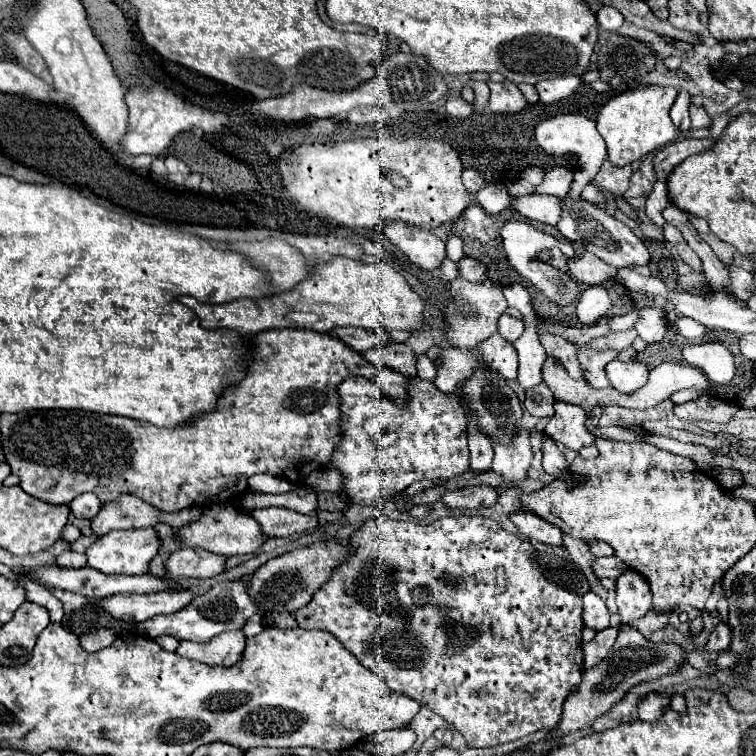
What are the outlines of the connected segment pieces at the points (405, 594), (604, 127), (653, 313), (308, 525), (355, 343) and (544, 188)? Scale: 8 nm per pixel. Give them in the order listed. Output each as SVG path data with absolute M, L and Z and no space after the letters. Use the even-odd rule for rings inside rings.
M459 515L459 517L443 517L429 525L419 525L413 521L373 519L351 535L349 545L351 545L351 555L343 563L339 563L337 569L333 569L333 575L313 595L309 605L295 611L295 619L301 629L323 629L333 633L343 643L343 647L357 657L357 661L363 667L383 677L393 691L409 695L419 703L427 703L437 715L441 715L467 739L469 747L495 747L531 735L539 729L553 729L559 723L563 701L569 697L569 691L573 691L581 681L583 603L579 595L553 583L553 579L549 577L547 561L543 561L543 555L535 549L531 541L503 531L493 519ZM385 561L391 561L391 567L387 567Z
M647 85L617 95L609 103L605 103L597 115L597 131L607 143L607 159L617 167L625 167L673 143L679 133L669 117L669 109L675 99L677 99L675 87Z
M643 309L639 313L639 319L635 321L635 329L639 337L643 337L647 343L661 341L667 331L665 313L661 309Z
M281 506L265 507L265 509L255 509L249 513L257 523L261 523L263 533L269 537L291 537L295 533L311 531L315 529L317 523L317 513L301 515L297 511L285 509Z
M337 327L331 331L331 335L337 335L343 343L347 343L351 349L359 353L389 345L389 333L385 329L379 329L373 333L359 327Z
M553 167L545 173L543 183L537 187L537 193L563 195L561 189L569 189L573 183L573 171L567 167Z

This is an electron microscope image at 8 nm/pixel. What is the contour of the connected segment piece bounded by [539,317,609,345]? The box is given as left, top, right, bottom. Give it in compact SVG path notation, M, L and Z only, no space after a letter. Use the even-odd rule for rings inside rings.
M603 317L601 321L597 321L597 325L583 325L581 329L569 329L569 327L561 327L561 325L549 325L549 323L539 323L539 331L541 333L555 333L555 335L561 335L565 337L567 341L575 343L575 345L589 345L595 337L601 337L601 335L607 335L609 329L607 329L607 317Z

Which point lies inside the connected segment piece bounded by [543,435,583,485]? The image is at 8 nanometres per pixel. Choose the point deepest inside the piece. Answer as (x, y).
(554, 462)

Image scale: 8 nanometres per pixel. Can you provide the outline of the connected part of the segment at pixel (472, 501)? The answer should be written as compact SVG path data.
M475 485L475 487L463 487L457 491L449 491L441 497L441 501L451 509L479 509L479 507L495 505L497 497L499 493L495 487Z

